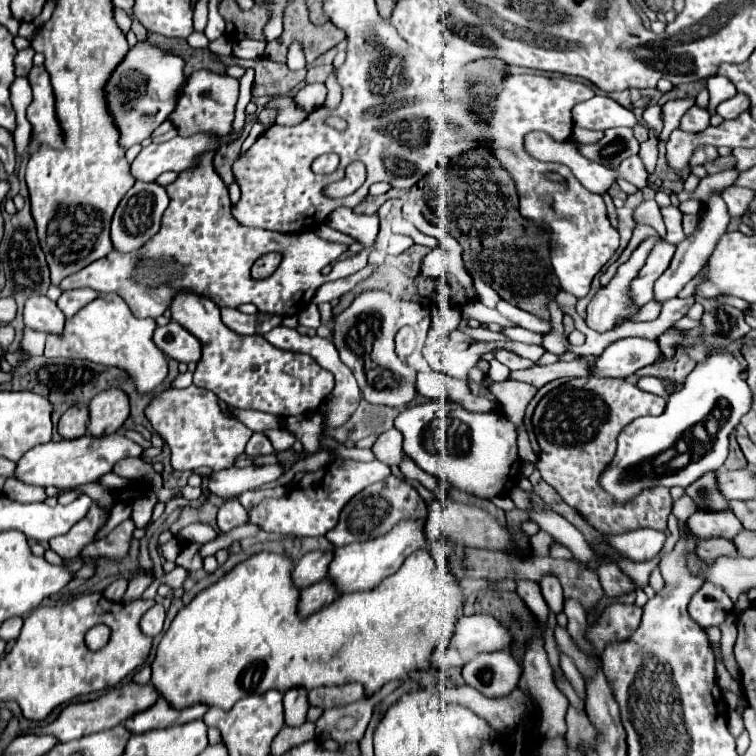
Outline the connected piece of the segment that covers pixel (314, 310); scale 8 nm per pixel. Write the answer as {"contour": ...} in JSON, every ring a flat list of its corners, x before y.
{"contour":[[312,303,308,305,302,313,298,313,298,321,300,325,306,325,306,327,318,327,320,325,320,313,318,313,318,307]]}

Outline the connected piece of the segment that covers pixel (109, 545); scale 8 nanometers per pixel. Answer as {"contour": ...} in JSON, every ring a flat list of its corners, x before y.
{"contour":[[128,519,124,523,120,523,108,537,104,537,98,543,90,543,84,547,84,551,80,553,82,557,110,557,110,559,122,559,128,555,128,547,130,547,130,539,134,533,134,521]]}

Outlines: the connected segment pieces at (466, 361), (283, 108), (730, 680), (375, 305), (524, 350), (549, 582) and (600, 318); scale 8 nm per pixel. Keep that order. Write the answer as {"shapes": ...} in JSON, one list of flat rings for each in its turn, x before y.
{"shapes":[[[428,339,428,365,434,371,442,371,452,377,466,379,468,369,478,363,478,359,484,353,493,352,500,349,500,341,490,341,490,343,474,343,464,351,452,349,440,339]],[[278,97,278,99,272,99,268,105,278,105,280,107,280,115,276,119,278,125,292,127,292,125,302,123,306,119,306,111,296,109,294,103,292,103,292,97]],[[721,661,716,663,716,675,719,677,717,678,717,682,723,693,731,691,737,695,741,694,741,686,739,681,730,675,725,665]],[[368,289,356,295,340,315,334,315,332,341,340,353,340,361,352,369,366,401,376,405,402,407,416,397,416,387,412,385,412,369,402,359,398,359,394,351,394,335,400,327,416,325,426,315,428,313,422,311,416,303,394,299,390,293,380,289]],[[520,342,502,344,503,349,507,349,523,358,536,362,545,352,543,346,529,345]],[[546,575,540,583,542,587,542,597,548,603,552,613,560,613,564,609,564,597,562,597,562,587,554,575]],[[646,239,634,253,632,257,618,267,616,277,602,287,594,299,588,305,588,315,586,315,586,325,594,331,608,331,616,323,622,323,626,317,636,313,638,309,628,309,628,281,636,277,636,271,642,269,652,245,656,239]]]}

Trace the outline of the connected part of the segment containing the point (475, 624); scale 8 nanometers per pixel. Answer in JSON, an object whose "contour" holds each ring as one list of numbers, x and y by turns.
{"contour":[[488,613,470,617,464,615,456,625,456,637,454,637,456,649,468,649,472,653,504,651,512,643,514,637,510,635,510,631]]}

